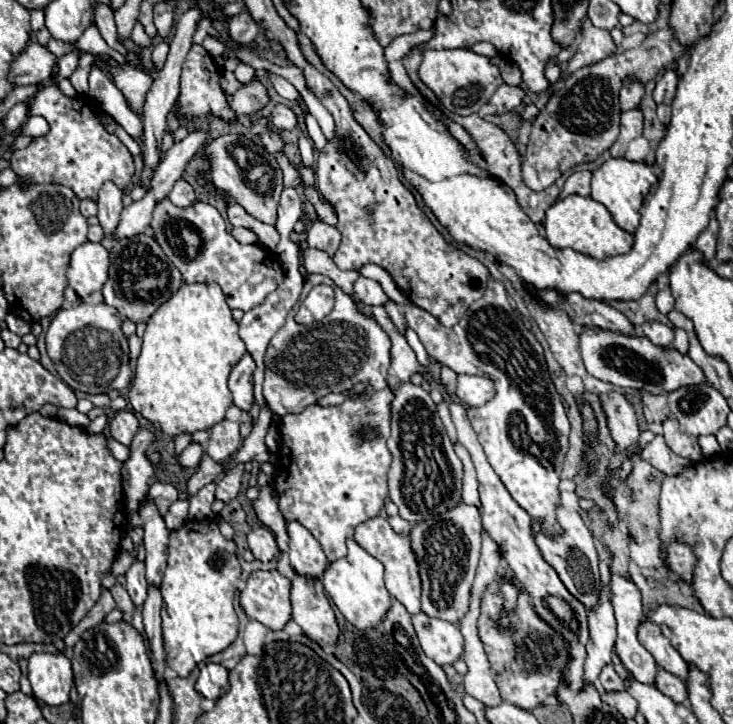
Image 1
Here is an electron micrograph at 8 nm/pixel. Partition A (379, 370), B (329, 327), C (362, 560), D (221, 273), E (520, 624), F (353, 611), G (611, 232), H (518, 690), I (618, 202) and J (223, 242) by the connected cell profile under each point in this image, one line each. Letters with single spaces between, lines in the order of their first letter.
A B
C F
D J
E H
G
I

